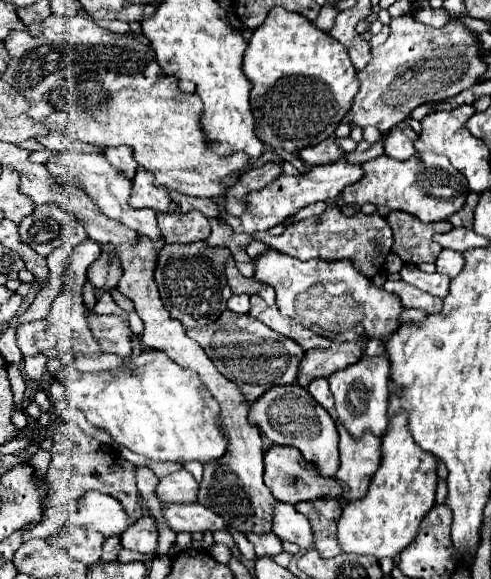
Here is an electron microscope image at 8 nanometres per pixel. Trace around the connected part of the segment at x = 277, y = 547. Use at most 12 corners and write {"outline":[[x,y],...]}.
{"outline":[[274,533],[246,535],[256,555],[282,553],[282,541]]}

